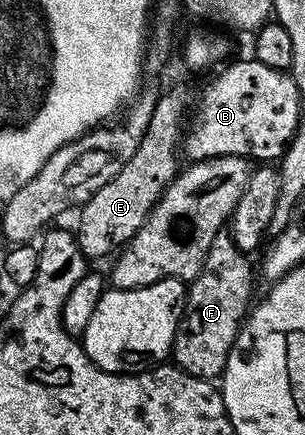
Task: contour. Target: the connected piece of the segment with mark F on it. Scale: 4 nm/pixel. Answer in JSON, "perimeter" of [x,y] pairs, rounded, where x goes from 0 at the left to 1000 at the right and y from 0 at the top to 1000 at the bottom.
{"perimeter":[[[748,536],[718,538],[705,554],[692,554],[692,572],[679,572],[659,623],[616,653],[607,710],[567,777],[564,832],[613,860],[689,876],[734,862],[784,745],[823,706],[816,685],[830,678],[836,614],[816,607],[816,595],[820,589],[777,570]]]}

